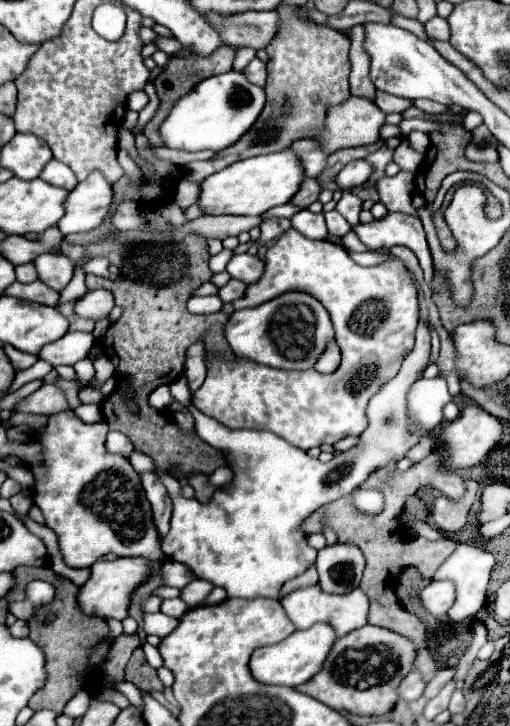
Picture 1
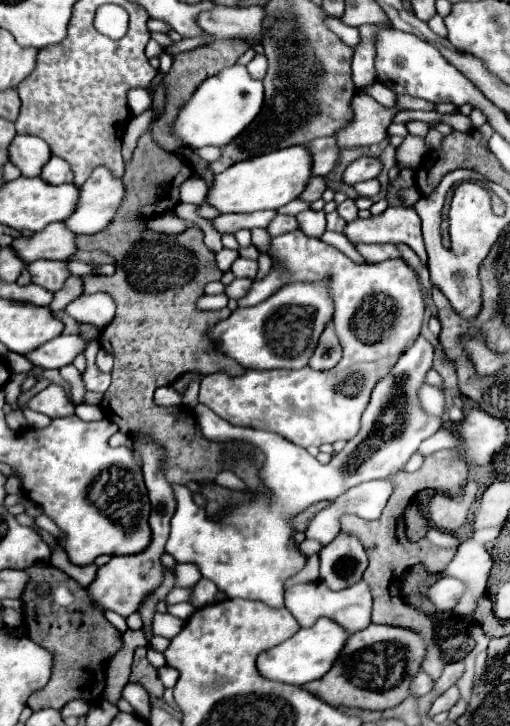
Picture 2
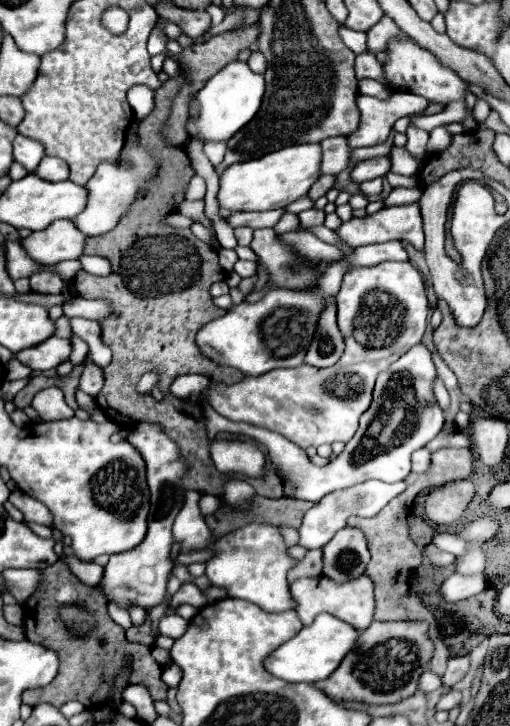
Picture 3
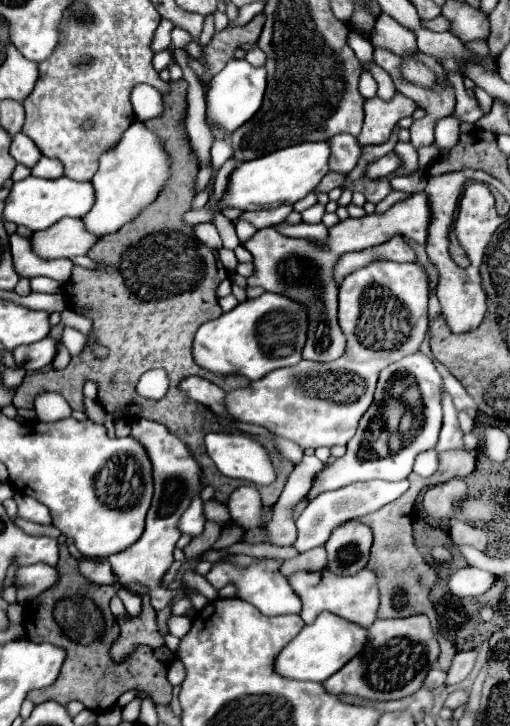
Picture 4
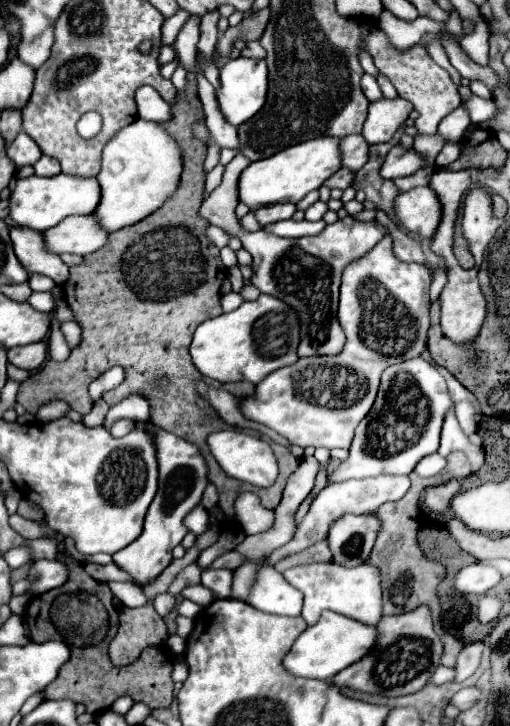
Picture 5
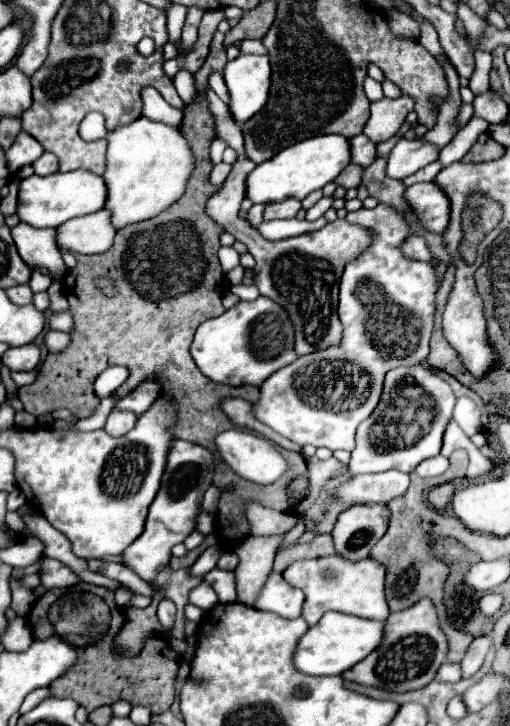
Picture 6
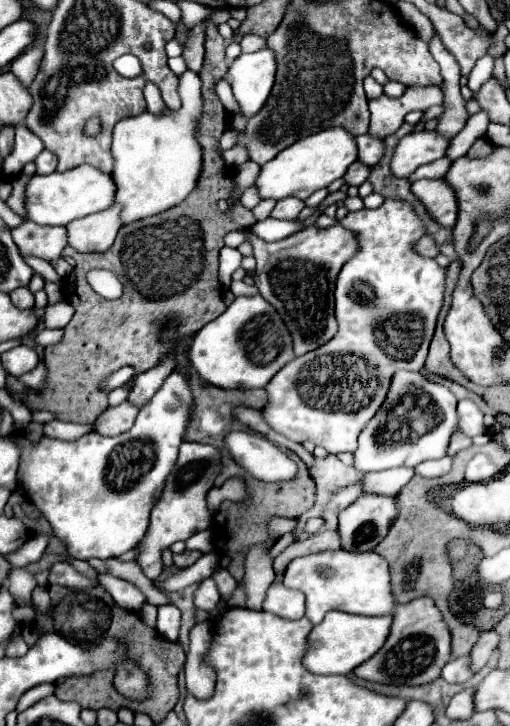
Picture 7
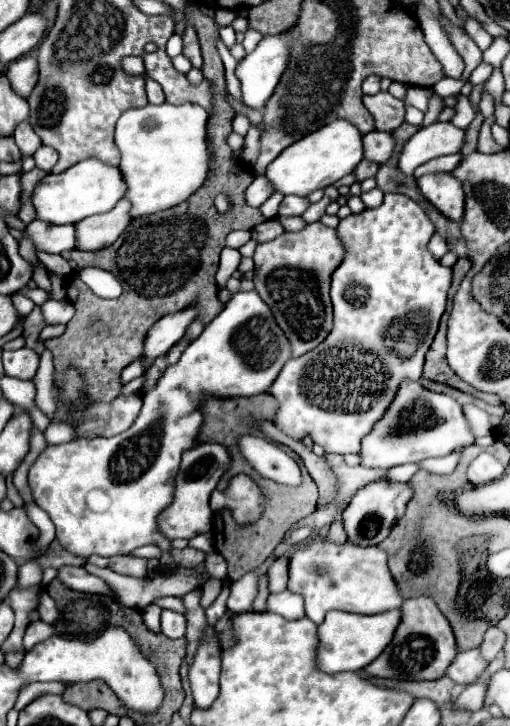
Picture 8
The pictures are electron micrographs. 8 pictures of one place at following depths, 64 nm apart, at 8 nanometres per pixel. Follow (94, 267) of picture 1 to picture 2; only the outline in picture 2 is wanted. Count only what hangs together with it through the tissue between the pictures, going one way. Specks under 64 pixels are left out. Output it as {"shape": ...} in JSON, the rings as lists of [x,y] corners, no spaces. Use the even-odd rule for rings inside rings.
{"shape":[[[70,260],[68,262],[68,272],[72,276],[83,276],[86,274],[94,274],[94,268],[89,264],[80,262],[80,260]]]}

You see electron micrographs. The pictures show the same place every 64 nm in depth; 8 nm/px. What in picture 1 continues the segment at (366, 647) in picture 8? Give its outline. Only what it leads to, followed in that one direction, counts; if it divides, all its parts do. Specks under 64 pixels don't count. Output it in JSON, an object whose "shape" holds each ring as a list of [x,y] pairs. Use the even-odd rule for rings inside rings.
{"shape":[[[318,622],[308,630],[296,630],[286,640],[274,644],[274,646],[258,648],[252,654],[252,660],[250,660],[252,676],[256,676],[256,680],[260,680],[262,684],[300,686],[300,684],[304,684],[304,680],[308,682],[312,676],[316,676],[322,670],[336,640],[338,640],[338,634],[326,622]]]}

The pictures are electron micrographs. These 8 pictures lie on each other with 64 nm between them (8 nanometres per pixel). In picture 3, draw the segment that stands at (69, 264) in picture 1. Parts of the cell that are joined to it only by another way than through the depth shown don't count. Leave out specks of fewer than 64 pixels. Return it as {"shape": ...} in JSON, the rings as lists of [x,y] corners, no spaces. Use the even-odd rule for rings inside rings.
{"shape":[[[38,272],[30,276],[30,288],[32,292],[40,292],[40,294],[60,294],[64,288],[64,282],[58,274]]]}

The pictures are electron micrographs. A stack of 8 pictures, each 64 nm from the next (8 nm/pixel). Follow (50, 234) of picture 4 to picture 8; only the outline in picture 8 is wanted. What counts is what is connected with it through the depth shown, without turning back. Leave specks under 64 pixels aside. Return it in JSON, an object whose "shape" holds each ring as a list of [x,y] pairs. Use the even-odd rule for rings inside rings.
{"shape":[[[122,198],[116,208],[106,214],[84,218],[76,224],[78,232],[78,248],[80,250],[100,250],[104,246],[114,244],[114,240],[126,230],[130,224],[130,202]]]}

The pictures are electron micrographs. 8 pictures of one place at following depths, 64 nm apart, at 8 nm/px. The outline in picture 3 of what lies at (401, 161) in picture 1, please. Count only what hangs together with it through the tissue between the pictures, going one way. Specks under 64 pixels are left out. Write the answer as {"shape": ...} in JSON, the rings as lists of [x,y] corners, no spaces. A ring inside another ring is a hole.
{"shape":[[[408,126],[406,134],[408,134],[408,144],[406,144],[406,148],[408,148],[418,160],[422,160],[424,154],[426,154],[426,144],[428,144],[430,134],[428,134],[426,130],[418,130],[416,126]]]}

